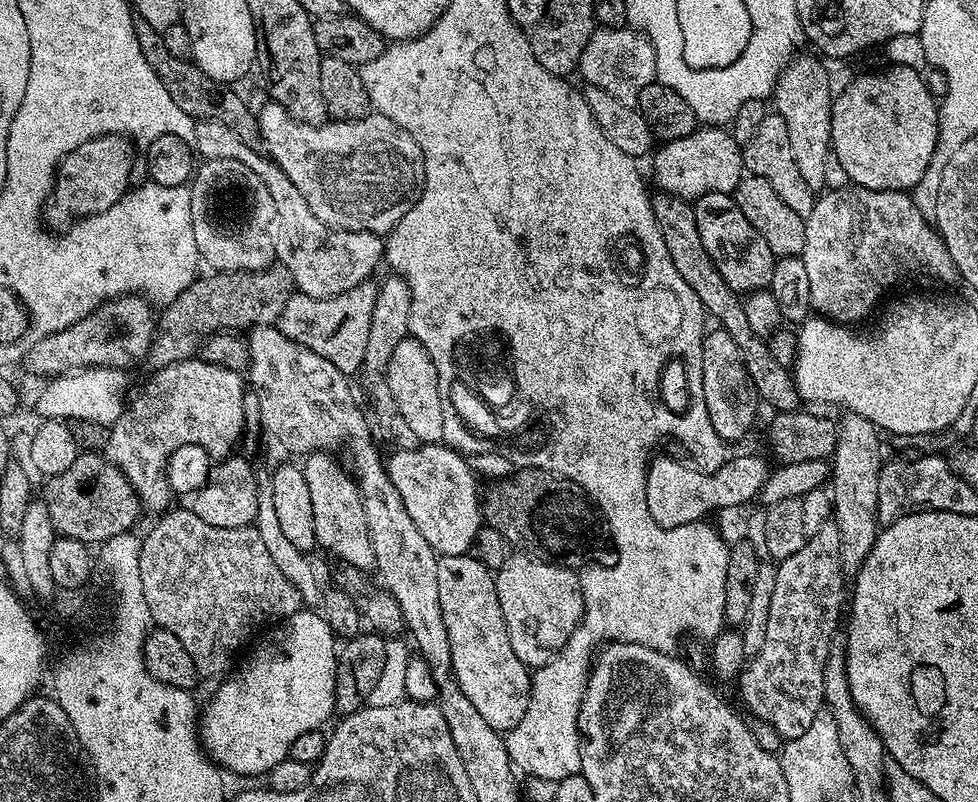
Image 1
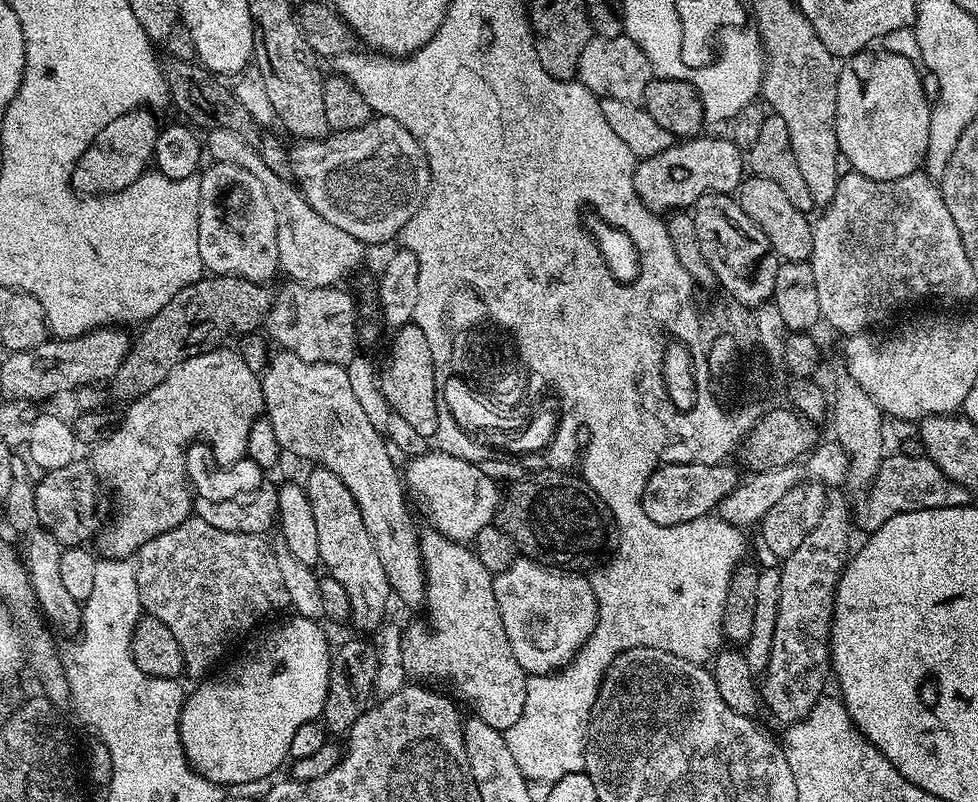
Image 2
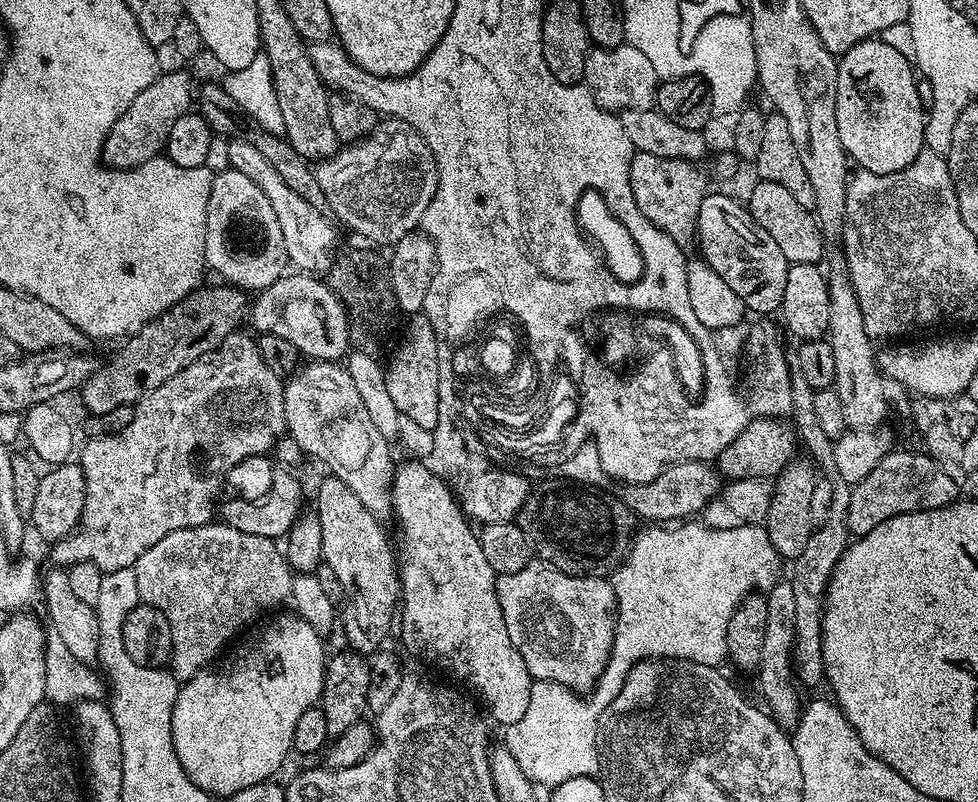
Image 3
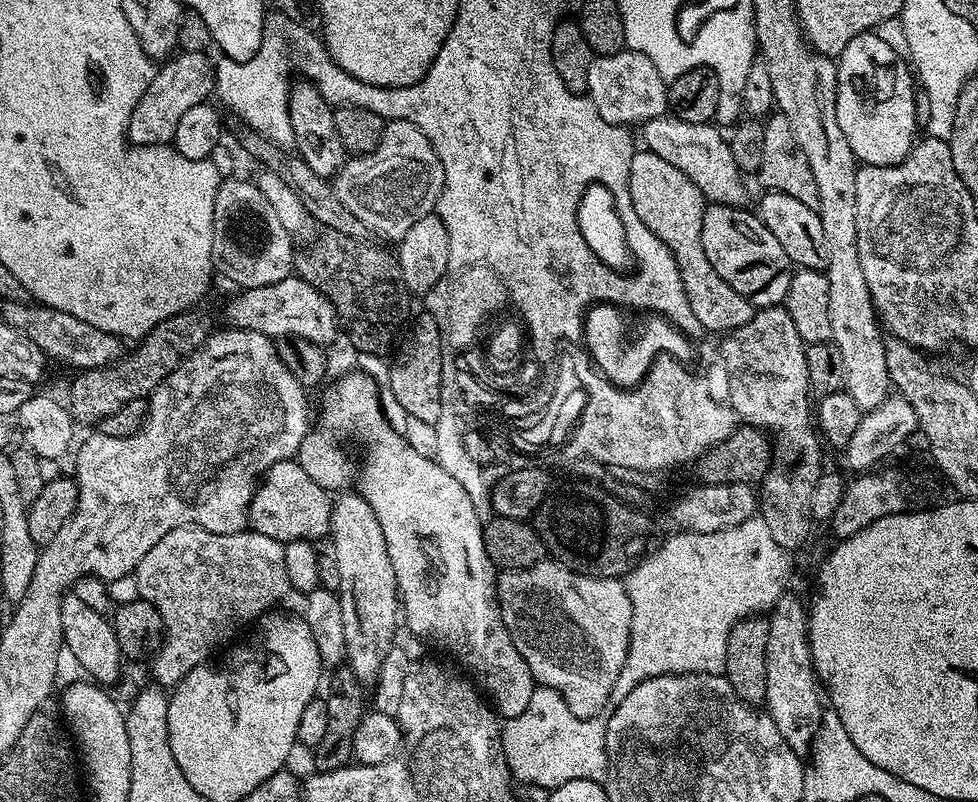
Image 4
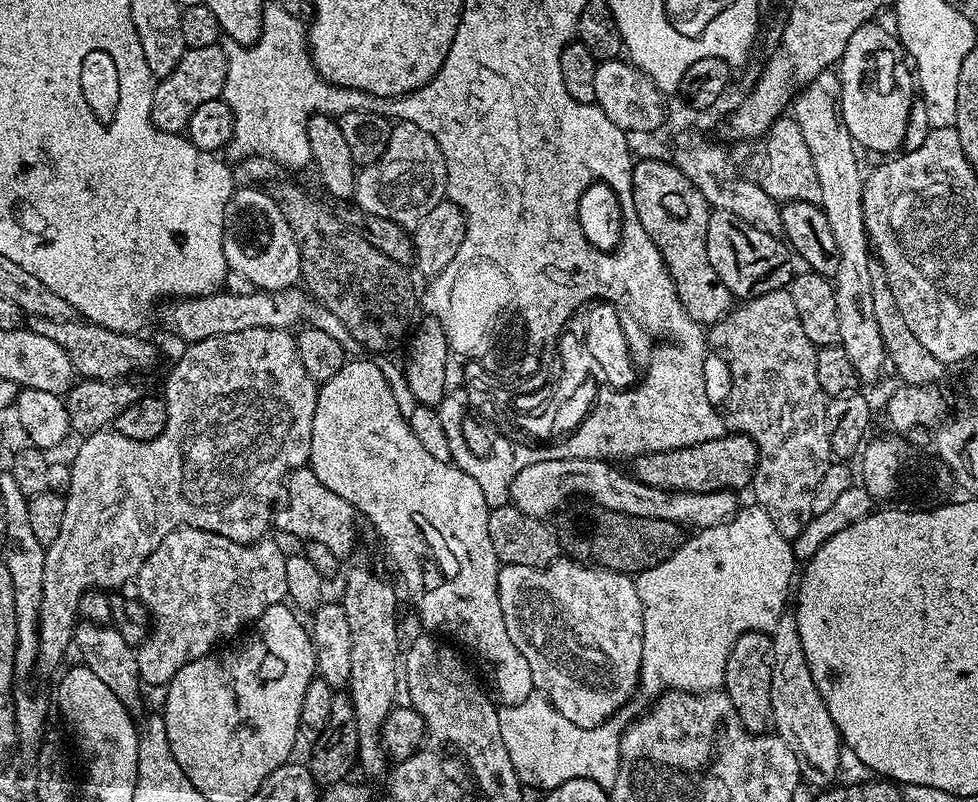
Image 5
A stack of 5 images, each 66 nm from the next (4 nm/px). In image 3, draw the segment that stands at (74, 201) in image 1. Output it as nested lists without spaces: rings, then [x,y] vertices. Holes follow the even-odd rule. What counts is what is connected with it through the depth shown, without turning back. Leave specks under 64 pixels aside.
[[[168,72],[157,75],[156,80],[114,122],[114,126],[104,138],[102,160],[112,169],[130,169],[144,164],[165,151],[170,134],[170,126],[178,122],[193,107],[194,84],[184,72]]]

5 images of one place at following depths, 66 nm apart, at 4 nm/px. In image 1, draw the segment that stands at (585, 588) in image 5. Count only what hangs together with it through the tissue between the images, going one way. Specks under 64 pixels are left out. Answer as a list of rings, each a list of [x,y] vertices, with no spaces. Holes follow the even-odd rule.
[[[514,554],[494,576],[498,606],[502,606],[502,618],[506,622],[506,634],[510,634],[510,646],[514,646],[514,654],[518,654],[521,662],[532,670],[553,663],[558,654],[563,653],[565,642],[584,617],[584,599],[579,575],[564,567],[568,566],[560,562],[538,560],[527,554]]]

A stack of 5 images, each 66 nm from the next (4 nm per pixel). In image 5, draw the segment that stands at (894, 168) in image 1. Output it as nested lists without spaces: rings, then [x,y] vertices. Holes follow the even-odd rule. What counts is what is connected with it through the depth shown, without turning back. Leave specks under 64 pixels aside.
[[[869,22],[858,26],[858,30],[850,34],[850,42],[846,42],[846,50],[838,65],[840,113],[846,130],[861,149],[869,148],[872,152],[888,152],[884,154],[895,153],[903,145],[907,118],[910,116],[910,108],[914,99],[913,69],[906,59],[904,47],[899,39],[889,29],[888,32],[880,25],[880,22]]]

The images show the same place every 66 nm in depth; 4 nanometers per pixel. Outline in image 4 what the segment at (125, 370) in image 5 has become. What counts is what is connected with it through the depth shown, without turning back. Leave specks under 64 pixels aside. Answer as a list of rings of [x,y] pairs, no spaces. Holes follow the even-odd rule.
[[[23,299],[9,300],[3,306],[3,323],[8,324],[14,330],[18,330],[26,338],[30,338],[45,354],[45,357],[61,360],[69,364],[72,370],[86,368],[106,368],[115,364],[125,355],[126,348],[121,337],[98,330],[90,326],[90,322],[82,322],[82,318],[74,318],[74,314],[66,314],[57,308],[49,308],[48,305],[39,302],[24,304]]]

